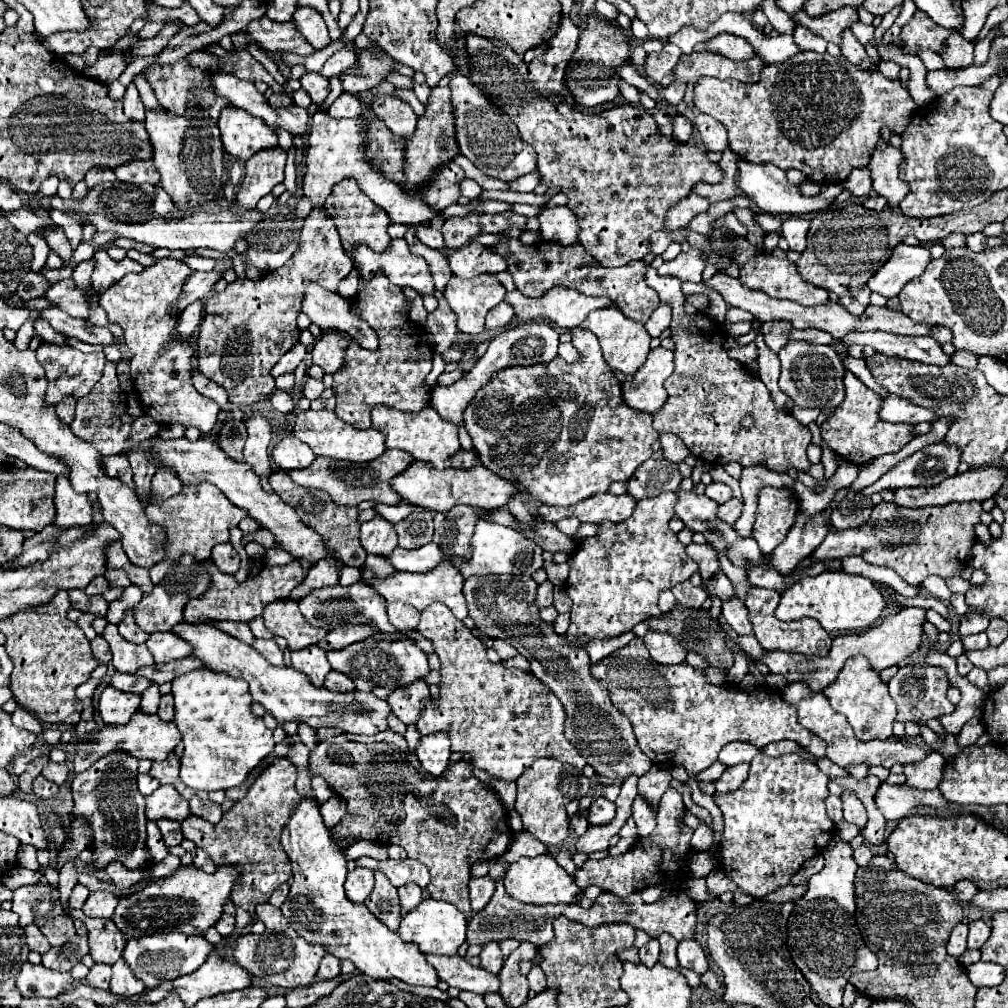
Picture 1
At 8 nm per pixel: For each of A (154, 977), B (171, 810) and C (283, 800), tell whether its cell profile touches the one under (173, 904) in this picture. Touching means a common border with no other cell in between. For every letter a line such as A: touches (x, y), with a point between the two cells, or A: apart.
A: touches (165, 933)
B: apart
C: touches (237, 881)

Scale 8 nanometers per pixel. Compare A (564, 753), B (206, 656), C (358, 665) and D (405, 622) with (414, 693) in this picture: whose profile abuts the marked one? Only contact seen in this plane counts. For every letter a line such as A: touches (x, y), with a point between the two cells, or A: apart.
A: touches (423, 711)
B: touches (389, 705)
C: touches (403, 686)
D: apart

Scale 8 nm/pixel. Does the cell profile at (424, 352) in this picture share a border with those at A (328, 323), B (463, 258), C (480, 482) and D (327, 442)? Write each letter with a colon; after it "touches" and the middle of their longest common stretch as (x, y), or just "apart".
A: touches (371, 328)
B: apart
C: apart
D: touches (348, 422)

